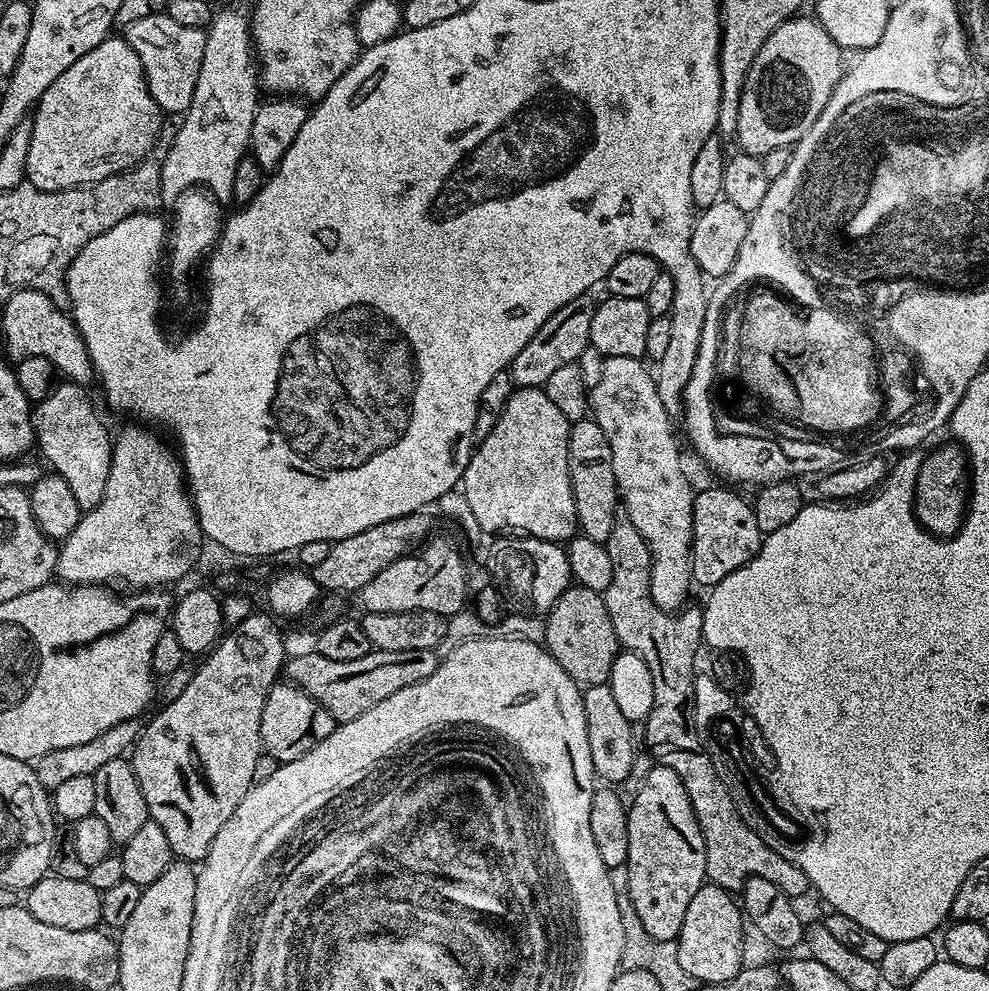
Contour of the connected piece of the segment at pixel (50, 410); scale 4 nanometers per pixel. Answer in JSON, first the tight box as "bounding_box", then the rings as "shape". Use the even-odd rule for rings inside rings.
{"bounding_box":[30,382,113,513],"shape":[[[60,382],[52,389],[45,400],[39,401],[31,413],[30,419],[34,429],[34,444],[46,459],[52,463],[51,471],[60,476],[70,486],[74,498],[78,501],[81,513],[94,510],[98,502],[102,502],[102,493],[106,490],[106,478],[110,478],[110,462],[112,461],[113,437],[108,437],[108,428],[100,421],[92,400],[88,397],[89,389],[82,384]]]}

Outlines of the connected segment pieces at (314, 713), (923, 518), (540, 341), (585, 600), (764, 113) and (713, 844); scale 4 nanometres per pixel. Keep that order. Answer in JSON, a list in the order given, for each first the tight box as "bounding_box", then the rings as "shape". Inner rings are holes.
[{"bounding_box":[260,682,333,762],"shape":[[[277,682],[268,691],[266,706],[262,710],[260,742],[263,751],[278,762],[297,760],[302,758],[302,754],[318,746],[318,742],[325,740],[333,727],[331,714],[314,698],[310,698],[310,694],[302,691],[297,684]]]},{"bounding_box":[915,445,970,538],"shape":[[[959,445],[942,446],[921,461],[915,482],[915,516],[929,533],[941,538],[955,534],[963,524],[969,495],[970,469]]]},{"bounding_box":[510,294,596,388],"shape":[[[585,294],[566,302],[562,310],[554,313],[548,321],[543,324],[518,350],[518,354],[513,358],[510,371],[512,373],[512,383],[516,388],[539,388],[554,374],[554,370],[560,369],[567,364],[575,364],[579,361],[582,350],[589,348],[588,339],[590,338],[590,322],[594,318],[596,304],[591,295]]]},{"bounding_box":[543,586,620,686],"shape":[[[569,586],[543,617],[543,647],[556,659],[556,665],[581,686],[606,684],[611,678],[620,639],[614,634],[614,622],[606,610],[603,595],[589,588]]]},{"bounding_box":[734,19,842,158],"shape":[[[800,19],[786,21],[766,38],[762,50],[758,50],[758,58],[750,66],[750,74],[746,74],[734,140],[740,143],[739,151],[749,152],[751,156],[763,158],[770,150],[795,146],[802,134],[814,126],[840,81],[842,50],[826,34],[819,20]]]},{"bounding_box":[693,796,810,898],"shape":[[[700,796],[700,800],[696,800],[693,810],[702,830],[702,838],[706,842],[707,879],[720,888],[739,890],[744,887],[749,876],[757,876],[766,878],[766,882],[774,882],[774,886],[793,898],[799,898],[804,891],[809,891],[810,885],[802,869],[795,862],[786,859],[783,852],[771,843],[768,845],[759,836],[761,833],[755,827],[752,829],[740,817],[736,804],[734,796],[716,796],[716,800],[712,800],[712,796],[704,800],[704,796]]]}]

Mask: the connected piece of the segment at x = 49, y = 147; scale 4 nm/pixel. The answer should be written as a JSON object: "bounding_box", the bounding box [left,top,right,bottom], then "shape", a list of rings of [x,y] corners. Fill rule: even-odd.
{"bounding_box":[26,38,162,192],"shape":[[[123,38],[103,40],[90,54],[82,54],[70,70],[50,82],[34,109],[30,154],[26,154],[27,183],[43,192],[64,192],[68,188],[87,188],[127,168],[133,168],[149,155],[160,136],[162,113],[148,89],[138,54]]]}

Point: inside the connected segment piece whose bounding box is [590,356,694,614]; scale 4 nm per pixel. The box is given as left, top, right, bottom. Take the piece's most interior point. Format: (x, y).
(656, 497)

